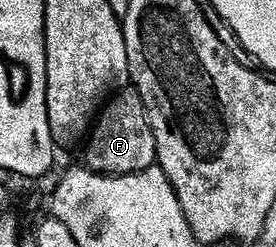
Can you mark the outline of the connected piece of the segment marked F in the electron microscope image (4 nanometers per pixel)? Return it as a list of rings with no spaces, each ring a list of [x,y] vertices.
[[[133,88],[120,90],[107,101],[88,135],[85,146],[85,169],[92,170],[95,174],[117,176],[139,174],[145,170],[155,169],[158,161],[156,136],[150,127],[150,117],[144,100],[137,90]]]

